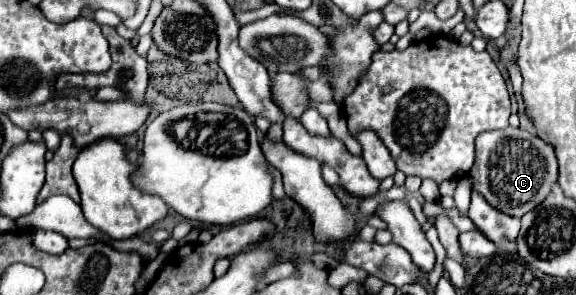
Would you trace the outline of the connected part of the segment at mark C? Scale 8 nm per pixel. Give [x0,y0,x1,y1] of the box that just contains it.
[470,128,558,218]

